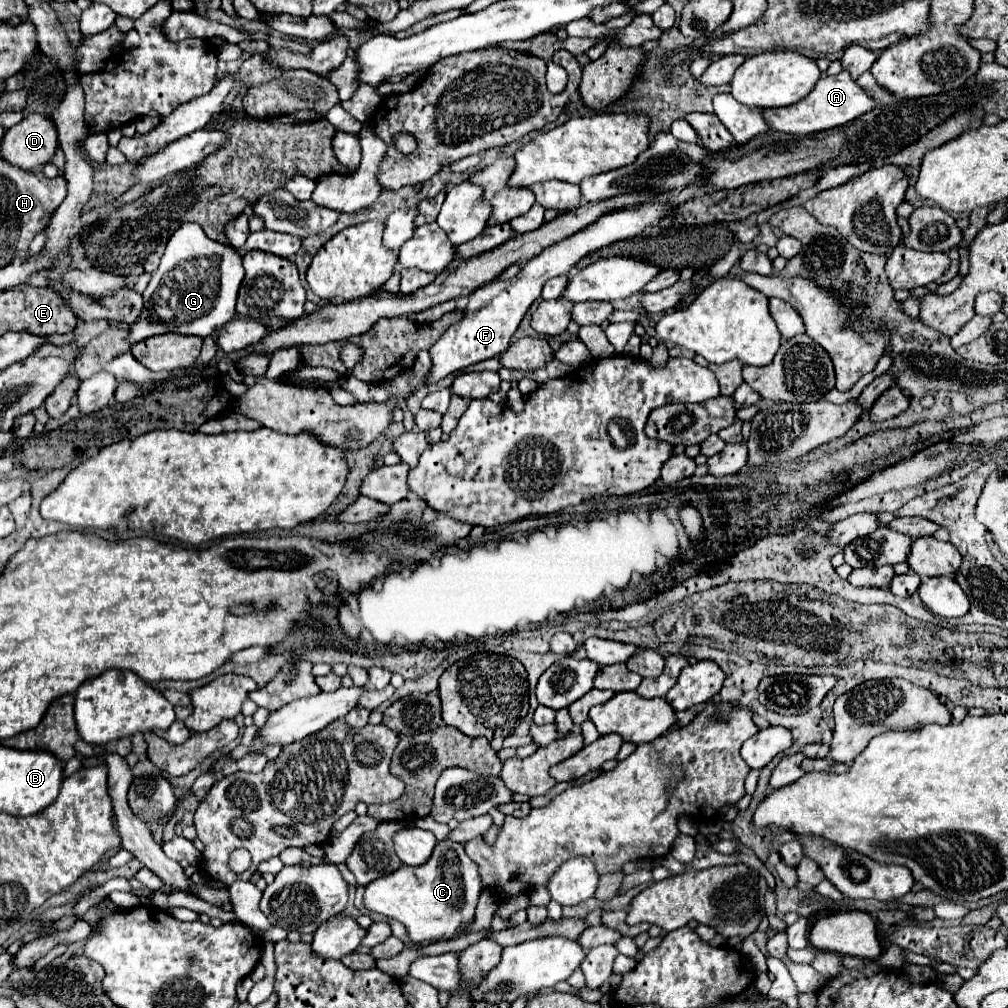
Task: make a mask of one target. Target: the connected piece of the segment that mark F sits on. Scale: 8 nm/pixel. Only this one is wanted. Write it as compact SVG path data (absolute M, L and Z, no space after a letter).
M656 200L652 204L642 204L642 206L606 214L594 226L588 226L586 230L578 232L574 238L564 238L562 242L542 250L542 254L538 254L538 256L534 256L534 260L526 262L526 266L520 270L520 274L516 278L512 278L508 282L496 280L496 282L490 282L488 286L478 288L474 294L470 294L470 302L464 310L462 322L450 326L442 334L442 338L434 344L434 348L430 348L434 366L426 378L426 384L438 382L440 378L444 378L456 370L462 370L466 366L472 366L480 360L498 356L502 350L508 348L512 334L516 332L518 324L522 322L522 318L528 312L528 308L532 306L532 302L540 298L542 286L548 278L568 274L574 268L574 264L580 258L584 258L586 254L600 250L604 246L610 246L618 240L638 236L646 226L658 226L658 228L672 226L674 218L670 216L670 212L672 212L672 208L666 208L664 202Z

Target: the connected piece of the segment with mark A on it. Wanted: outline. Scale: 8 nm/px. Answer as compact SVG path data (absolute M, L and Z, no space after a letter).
M842 70L836 76L822 76L806 100L796 102L794 106L764 110L764 114L766 114L768 126L774 130L780 130L786 134L814 134L814 132L822 132L828 128L844 126L874 108L876 108L876 100L870 98L866 94L866 90L862 90L850 78L850 74L846 70Z

